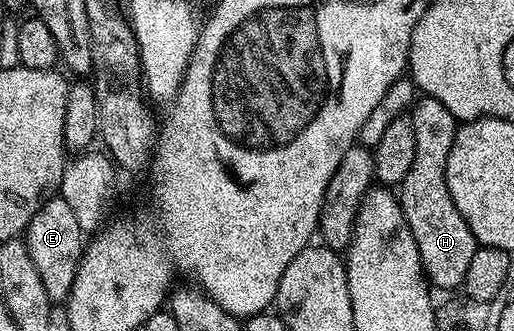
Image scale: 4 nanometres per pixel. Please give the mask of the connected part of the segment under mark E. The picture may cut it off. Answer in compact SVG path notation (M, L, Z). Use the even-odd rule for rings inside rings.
M58 194L45 202L45 206L41 206L41 210L37 210L37 214L33 214L29 222L25 243L29 258L33 258L33 266L37 266L37 274L45 286L45 294L49 294L52 305L62 305L73 290L73 278L77 278L85 247L85 234L81 226L77 226L77 217L73 214L69 202L65 202Z

